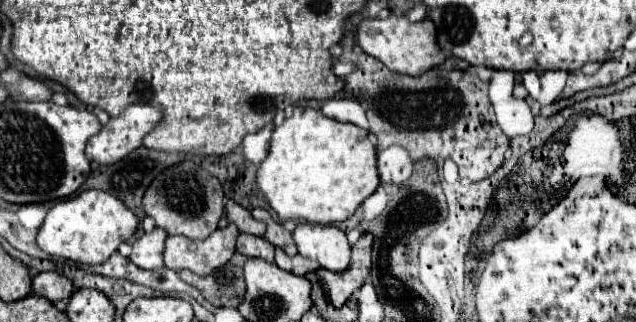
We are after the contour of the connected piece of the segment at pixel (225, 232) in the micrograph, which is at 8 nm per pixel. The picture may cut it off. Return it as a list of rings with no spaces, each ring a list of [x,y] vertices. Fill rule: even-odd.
[[[229,224],[223,230],[215,230],[207,240],[189,240],[185,236],[169,236],[167,244],[165,244],[165,266],[171,270],[191,270],[199,276],[211,274],[213,270],[217,270],[219,266],[227,264],[231,260],[231,256],[235,254],[235,240],[239,236],[237,226]]]

